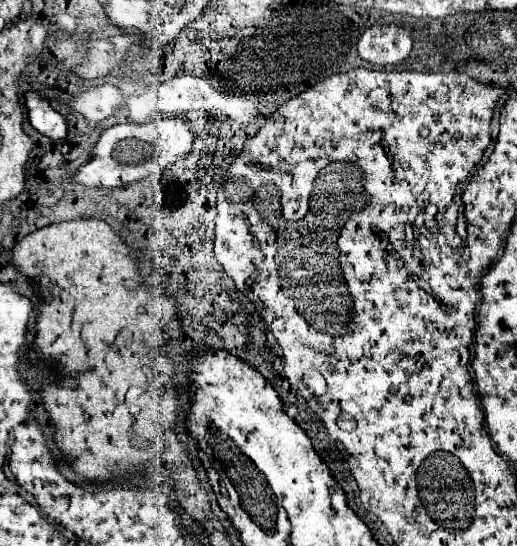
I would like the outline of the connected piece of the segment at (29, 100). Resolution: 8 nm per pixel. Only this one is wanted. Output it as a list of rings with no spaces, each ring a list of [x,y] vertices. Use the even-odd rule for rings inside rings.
[[[39,92],[25,94],[25,106],[29,114],[29,122],[35,130],[49,138],[65,138],[67,136],[67,122],[65,118],[51,108],[49,100],[43,98]]]

